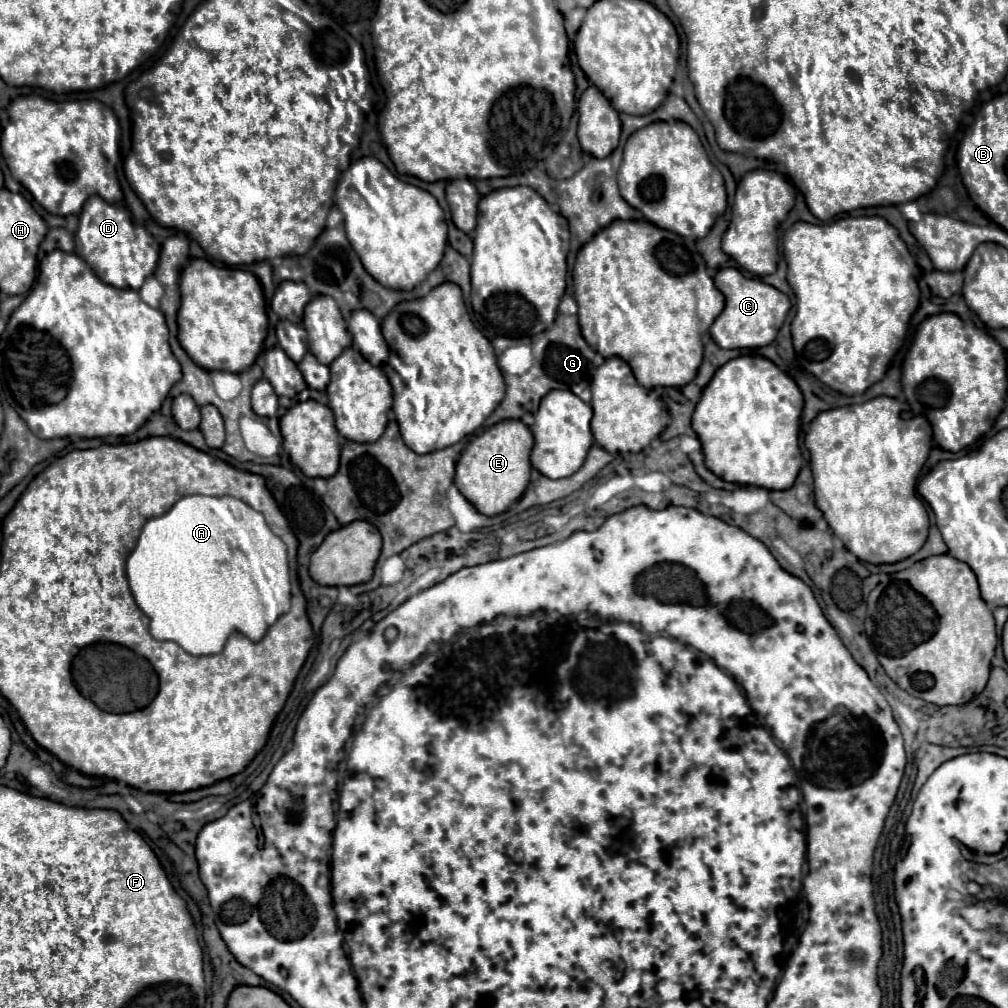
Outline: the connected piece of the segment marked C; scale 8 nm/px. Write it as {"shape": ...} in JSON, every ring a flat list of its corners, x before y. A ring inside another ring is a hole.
{"shape":[[727,267,715,275,715,287,725,295,725,309,711,325,711,337,721,349,755,349,771,345,781,329,787,311,791,309,791,301,785,293,775,287,745,277,739,269]]}

